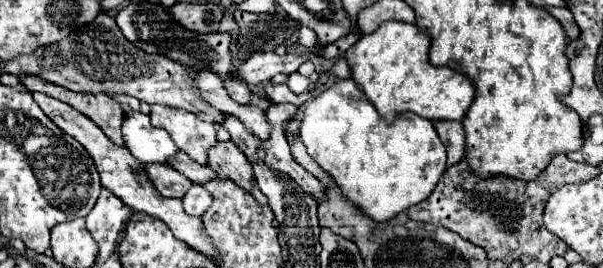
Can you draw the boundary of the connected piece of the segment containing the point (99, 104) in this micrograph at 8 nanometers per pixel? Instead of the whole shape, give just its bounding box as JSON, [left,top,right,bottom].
[20,77,124,147]

